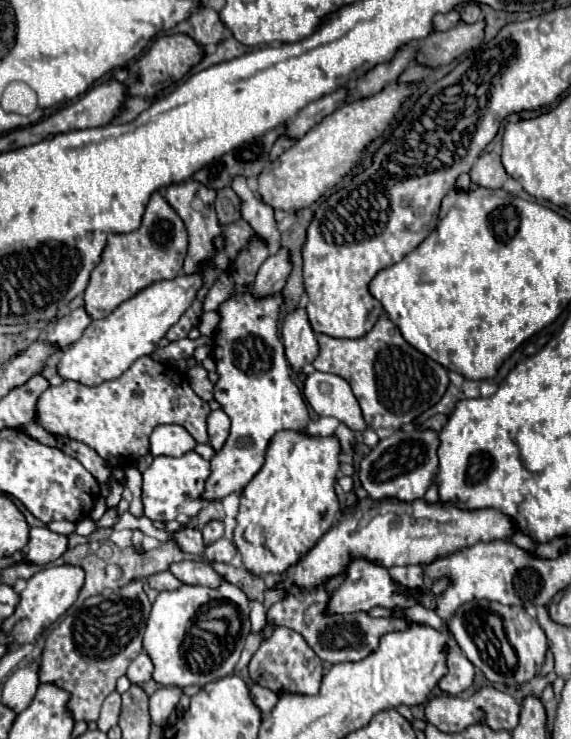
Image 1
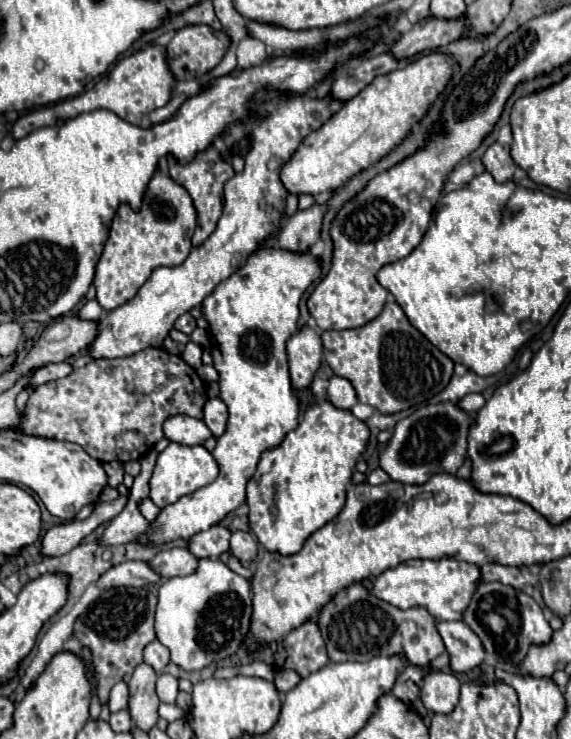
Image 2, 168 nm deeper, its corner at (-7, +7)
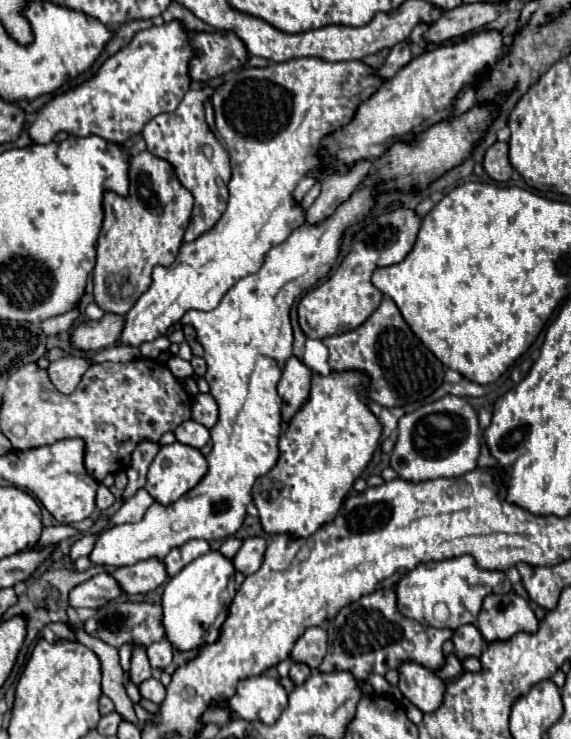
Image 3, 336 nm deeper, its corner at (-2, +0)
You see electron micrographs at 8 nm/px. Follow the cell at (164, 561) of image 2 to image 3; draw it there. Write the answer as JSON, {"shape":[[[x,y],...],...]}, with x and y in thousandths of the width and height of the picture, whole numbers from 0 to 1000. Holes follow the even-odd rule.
{"shape":[[[254,756],[226,767],[208,767],[198,773],[198,781],[208,786],[219,802],[261,802],[292,786],[292,770],[282,756]]]}

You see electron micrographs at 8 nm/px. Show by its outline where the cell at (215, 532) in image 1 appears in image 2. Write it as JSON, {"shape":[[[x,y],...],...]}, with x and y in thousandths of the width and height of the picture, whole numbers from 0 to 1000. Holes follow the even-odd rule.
{"shape":[[[378,709],[357,720],[340,723],[329,728],[329,744],[343,755],[364,755],[364,752],[385,752],[403,742],[403,720],[399,714]]]}

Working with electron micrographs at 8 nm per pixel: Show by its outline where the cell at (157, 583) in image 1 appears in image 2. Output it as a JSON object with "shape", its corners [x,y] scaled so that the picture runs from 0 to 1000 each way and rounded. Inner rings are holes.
{"shape":[[[217,760],[217,763],[196,766],[165,790],[175,798],[189,798],[189,796],[207,796],[207,793],[245,796],[252,790],[270,790],[277,785],[280,779],[273,779],[273,774],[266,774],[266,769],[259,769],[256,760]]]}

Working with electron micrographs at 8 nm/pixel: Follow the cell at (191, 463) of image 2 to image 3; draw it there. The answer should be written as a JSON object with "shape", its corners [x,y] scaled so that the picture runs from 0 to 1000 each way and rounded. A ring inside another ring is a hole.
{"shape":[[[299,599],[278,608],[278,613],[271,616],[261,640],[257,640],[257,667],[282,683],[296,686],[299,681],[306,681],[310,675],[317,675],[331,662],[338,662],[356,645],[363,643],[363,624],[352,616],[349,608],[320,602],[320,599]]]}

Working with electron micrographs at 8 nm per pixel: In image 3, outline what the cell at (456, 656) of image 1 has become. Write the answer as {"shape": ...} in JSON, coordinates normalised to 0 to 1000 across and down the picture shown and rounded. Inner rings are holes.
{"shape":[[[811,846],[793,854],[790,862],[797,873],[797,886],[811,894],[818,889],[839,889],[846,884],[846,862],[832,846]]]}

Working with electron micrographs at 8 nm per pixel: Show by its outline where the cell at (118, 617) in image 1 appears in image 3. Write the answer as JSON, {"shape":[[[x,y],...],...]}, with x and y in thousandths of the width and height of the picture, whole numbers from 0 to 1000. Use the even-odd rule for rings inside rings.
{"shape":[[[212,811],[166,824],[166,832],[156,835],[145,843],[145,854],[156,857],[159,862],[177,865],[180,870],[187,870],[187,873],[194,873],[201,878],[208,878],[215,873],[261,876],[264,870],[271,870],[271,867],[289,862],[289,854],[285,854],[285,846],[282,846],[282,819],[212,813]]]}

